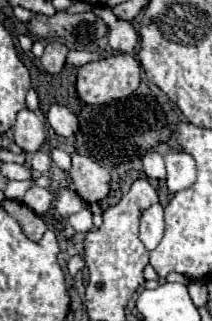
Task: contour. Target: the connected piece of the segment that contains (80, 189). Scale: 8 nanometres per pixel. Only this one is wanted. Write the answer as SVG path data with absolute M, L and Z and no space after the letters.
M78 150L72 154L72 168L66 170L66 174L68 184L86 204L100 202L110 194L110 172L94 160L82 156Z

